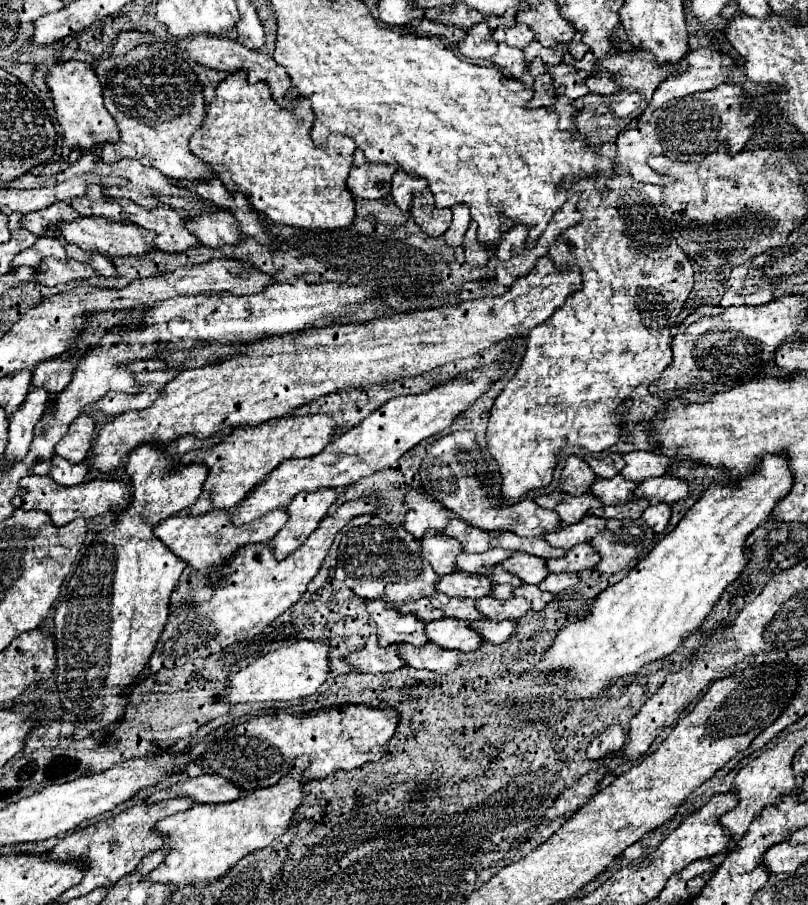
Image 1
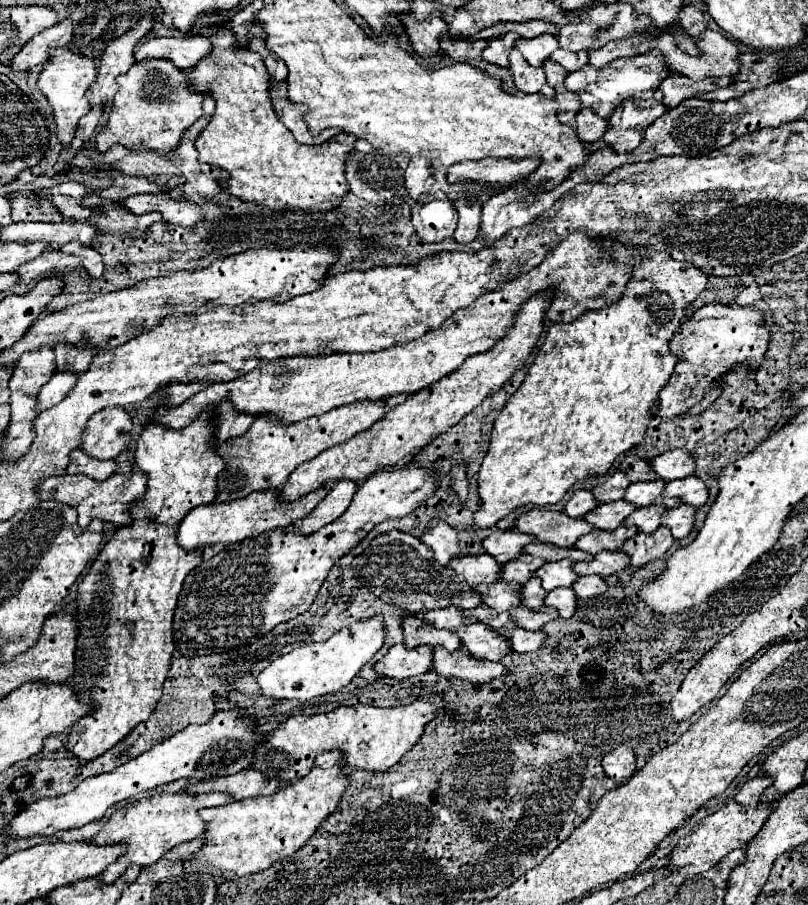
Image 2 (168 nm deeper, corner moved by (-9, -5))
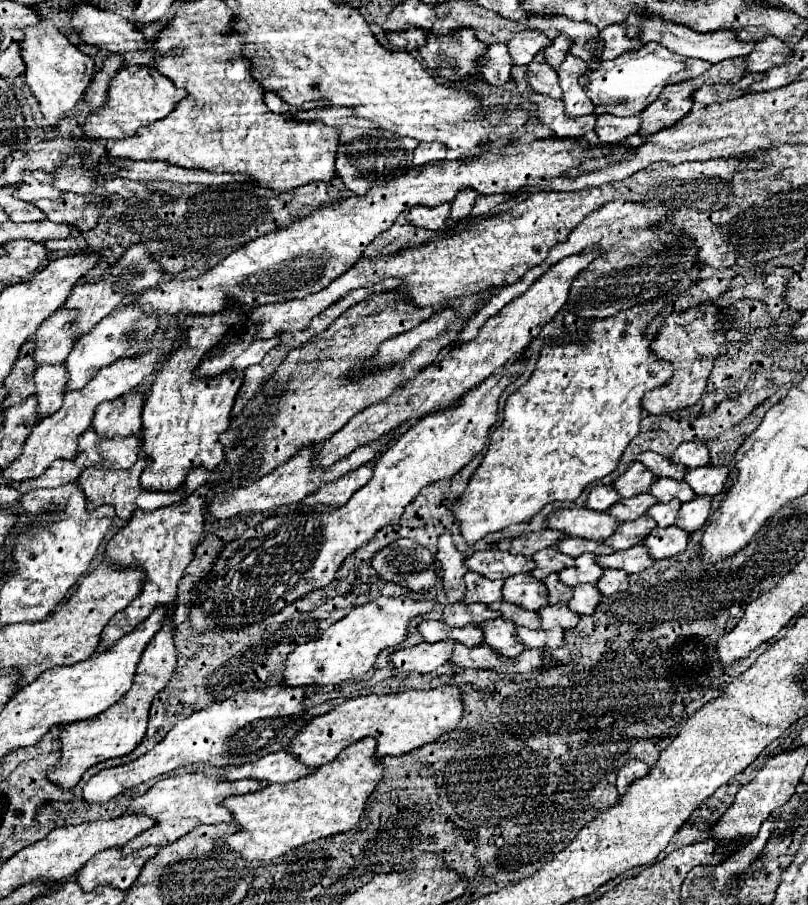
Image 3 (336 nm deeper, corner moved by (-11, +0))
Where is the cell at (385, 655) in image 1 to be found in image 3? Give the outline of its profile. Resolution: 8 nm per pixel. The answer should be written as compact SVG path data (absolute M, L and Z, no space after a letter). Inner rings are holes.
M441 640L435 644L417 644L413 648L401 648L391 654L391 662L401 672L433 672L435 668L443 666L453 652L453 640Z

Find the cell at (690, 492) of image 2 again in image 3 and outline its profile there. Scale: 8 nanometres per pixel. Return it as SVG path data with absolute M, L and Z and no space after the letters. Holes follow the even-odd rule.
M701 466L693 468L685 474L685 482L699 494L699 496L715 496L723 492L723 486L727 482L729 470L723 466Z

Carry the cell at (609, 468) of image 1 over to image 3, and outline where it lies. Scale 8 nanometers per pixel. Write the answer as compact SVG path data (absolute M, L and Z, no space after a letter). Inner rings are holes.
M653 452L639 454L637 460L643 462L655 476L667 476L667 478L681 480L681 478L685 476L685 472L687 472L687 468L685 468L683 464L675 464L675 462L671 462L669 458L659 456L659 454L653 454Z

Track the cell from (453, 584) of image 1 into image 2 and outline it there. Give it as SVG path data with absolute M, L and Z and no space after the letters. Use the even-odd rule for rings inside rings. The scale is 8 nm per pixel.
M495 581L493 585L477 585L473 587L475 593L481 593L481 601L493 609L497 609L497 613L505 613L511 607L521 605L519 601L519 589L521 585L517 583L505 583L505 581Z

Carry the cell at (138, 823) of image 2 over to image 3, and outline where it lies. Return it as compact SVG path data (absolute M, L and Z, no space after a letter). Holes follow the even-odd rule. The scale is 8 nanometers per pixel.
M183 774L183 776L171 776L165 780L157 780L147 794L137 796L135 800L131 800L127 814L145 814L151 818L157 818L157 824L153 828L149 828L147 832L135 836L133 840L129 840L121 850L123 854L131 854L139 848L145 846L167 846L173 844L175 840L179 840L181 836L185 836L187 832L191 832L193 828L201 826L201 824L221 824L221 822L231 822L233 816L231 812L227 812L227 808L223 808L223 800L229 796L237 796L237 794L247 794L247 792L257 792L261 790L261 782L259 780L223 780L221 776L207 776L207 774Z

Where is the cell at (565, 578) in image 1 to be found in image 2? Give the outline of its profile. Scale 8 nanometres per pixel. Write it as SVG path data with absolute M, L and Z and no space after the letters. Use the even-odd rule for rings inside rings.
M599 575L579 577L571 587L573 587L573 591L577 593L577 597L581 597L581 599L595 597L595 595L601 595L603 591L607 591L607 583L605 583L605 579L599 577Z

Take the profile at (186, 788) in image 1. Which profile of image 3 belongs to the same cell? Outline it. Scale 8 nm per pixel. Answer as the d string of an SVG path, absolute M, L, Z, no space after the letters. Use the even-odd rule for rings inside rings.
M275 752L275 754L267 754L251 764L245 764L241 768L235 768L235 772L227 772L225 778L227 780L241 780L241 778L255 778L259 782L263 782L263 786L267 784L275 784L275 782L293 782L299 780L307 774L311 774L315 768L307 768L305 764L301 764L297 758L293 758L289 752Z

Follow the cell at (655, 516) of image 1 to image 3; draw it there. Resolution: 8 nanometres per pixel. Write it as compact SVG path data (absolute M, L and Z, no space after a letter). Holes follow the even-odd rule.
M697 496L695 500L685 502L685 504L681 506L679 516L677 516L677 520L675 520L675 526L687 530L689 534L695 532L695 530L701 530L703 524L707 522L709 510L711 510L711 498L707 498L707 496Z

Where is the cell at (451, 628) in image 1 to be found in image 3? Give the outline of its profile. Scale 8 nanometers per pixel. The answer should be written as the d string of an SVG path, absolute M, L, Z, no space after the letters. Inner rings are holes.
M503 618L487 620L485 624L481 624L481 630L485 632L483 644L487 644L489 648L495 648L501 656L513 658L525 650L523 644L519 644L519 638L515 636L517 626L511 624L509 620L503 620Z

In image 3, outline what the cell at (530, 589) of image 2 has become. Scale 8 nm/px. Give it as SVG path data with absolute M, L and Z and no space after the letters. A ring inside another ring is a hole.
M557 574L547 576L543 582L545 582L547 590L549 590L549 604L557 604L557 602L571 600L571 588L565 586L565 584L561 584Z

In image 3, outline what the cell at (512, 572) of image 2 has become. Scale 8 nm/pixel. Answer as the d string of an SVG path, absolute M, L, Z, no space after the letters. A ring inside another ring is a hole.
M545 548L545 550L537 552L537 554L533 556L533 562L537 564L537 568L535 568L531 574L533 574L537 580L543 580L543 578L547 578L549 574L561 572L563 568L569 568L569 566L575 564L575 560L573 560L571 556L561 554L561 552L557 552L555 548Z

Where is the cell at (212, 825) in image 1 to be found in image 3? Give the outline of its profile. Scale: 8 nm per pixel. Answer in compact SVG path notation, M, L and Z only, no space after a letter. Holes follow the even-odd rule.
M363 738L347 746L333 762L323 764L301 780L269 784L255 794L227 798L223 806L233 812L235 822L241 826L229 846L239 850L245 860L273 860L307 842L349 832L357 826L367 798L381 780L383 764L375 756L375 738Z

